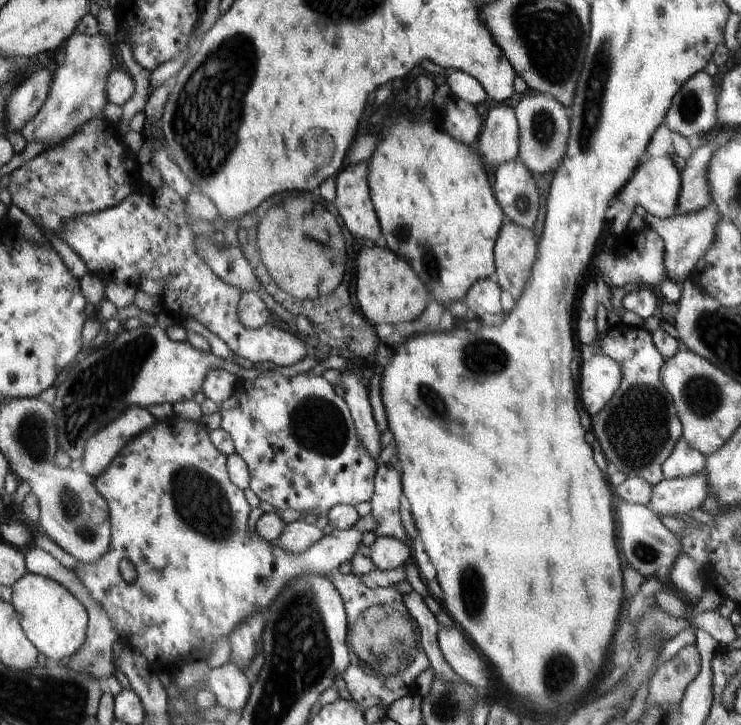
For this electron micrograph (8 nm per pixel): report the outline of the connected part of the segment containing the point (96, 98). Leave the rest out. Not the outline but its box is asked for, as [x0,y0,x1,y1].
[21,32,112,151]

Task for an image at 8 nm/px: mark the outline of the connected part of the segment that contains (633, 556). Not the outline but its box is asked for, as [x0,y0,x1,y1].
[613,498,682,578]

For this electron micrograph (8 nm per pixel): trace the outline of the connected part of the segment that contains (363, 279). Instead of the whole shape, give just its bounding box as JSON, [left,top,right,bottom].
[356,248,431,325]

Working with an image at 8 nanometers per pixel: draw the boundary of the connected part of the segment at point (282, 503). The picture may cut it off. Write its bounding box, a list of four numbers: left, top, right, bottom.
[215,369,379,516]

